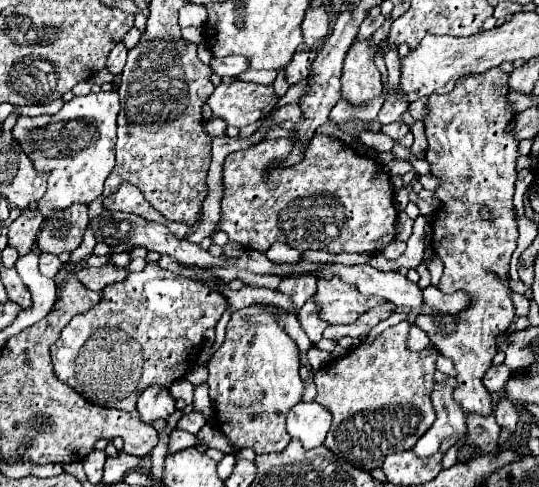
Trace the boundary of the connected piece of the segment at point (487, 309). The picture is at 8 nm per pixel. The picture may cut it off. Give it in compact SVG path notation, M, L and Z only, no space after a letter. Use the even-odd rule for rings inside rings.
M490 68L490 70L486 70L486 72L482 72L482 74L468 74L468 76L462 76L458 82L456 82L456 86L454 86L454 90L452 92L448 92L448 94L432 94L430 98L428 98L428 104L426 104L426 110L428 110L428 114L424 116L424 126L426 126L426 138L428 138L428 150L426 150L426 160L432 164L432 174L434 176L438 176L438 178L442 178L442 184L438 186L438 190L436 190L436 196L442 200L442 204L444 204L444 208L440 208L438 212L436 212L436 216L434 216L434 224L432 224L432 230L434 230L434 236L432 236L432 248L436 250L436 254L440 256L440 260L444 262L444 274L442 274L442 280L440 280L440 290L442 292L456 292L456 290L466 290L468 294L472 294L472 304L466 308L466 310L462 310L460 314L458 314L458 326L456 326L456 332L454 334L442 334L442 332L436 332L436 320L434 318L430 318L430 316L418 316L416 318L416 324L430 336L430 340L432 340L432 344L440 350L440 354L442 356L446 356L446 358L450 358L452 362L454 362L454 368L456 368L456 382L458 382L458 386L454 388L454 400L460 404L460 408L462 408L462 412L464 414L478 414L478 416L484 416L484 418L488 418L488 416L492 416L492 412L494 412L494 404L492 404L492 392L488 392L486 388L484 388L484 384L482 384L482 378L484 378L484 374L486 374L486 370L492 366L492 358L494 358L494 354L498 352L496 350L496 336L500 334L500 332L504 332L508 326L510 326L510 322L512 322L512 318L514 318L514 304L512 304L512 300L510 300L510 288L508 288L508 264L510 264L510 258L512 258L512 254L514 254L514 250L516 250L516 240L518 240L518 226L516 226L516 220L514 220L514 204L512 204L512 196L514 196L514 182L516 182L516 156L518 156L518 140L514 140L512 136L508 136L508 132L506 132L506 128L508 128L508 120L512 120L512 116L514 116L514 112L512 112L512 108L508 106L508 102L506 102L506 88L504 88L504 84L506 84L506 74L504 72L500 72L500 68ZM482 206L488 206L488 210L492 212L492 218L490 220L480 220L480 208Z

